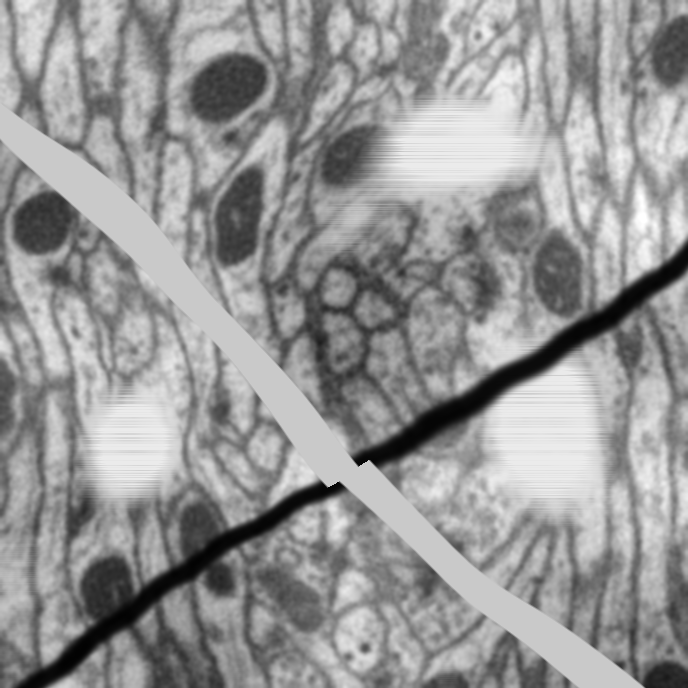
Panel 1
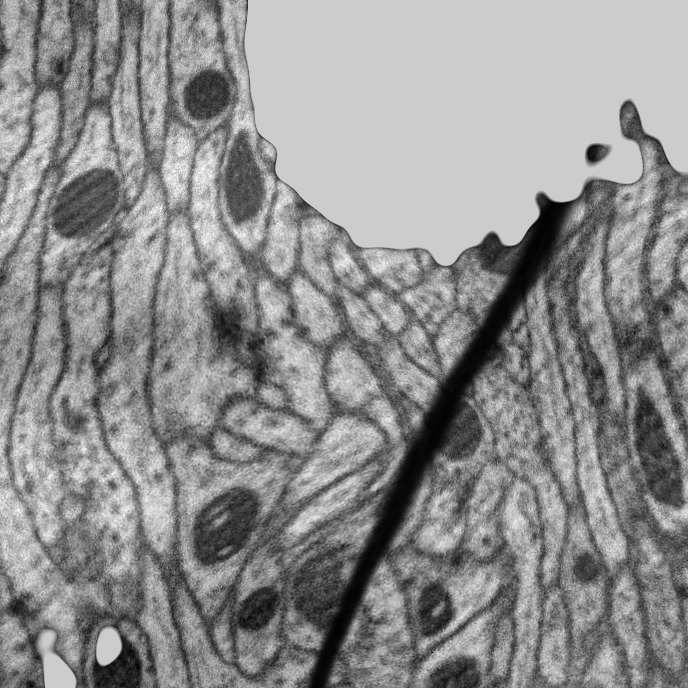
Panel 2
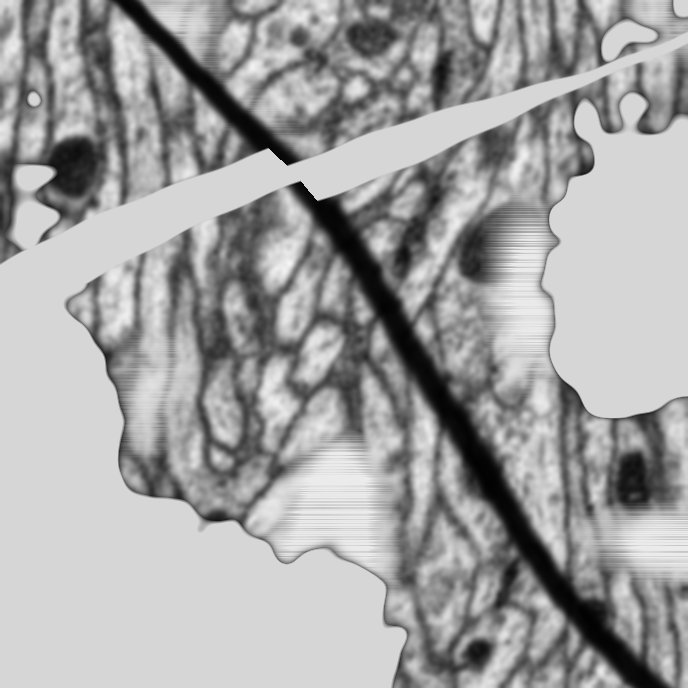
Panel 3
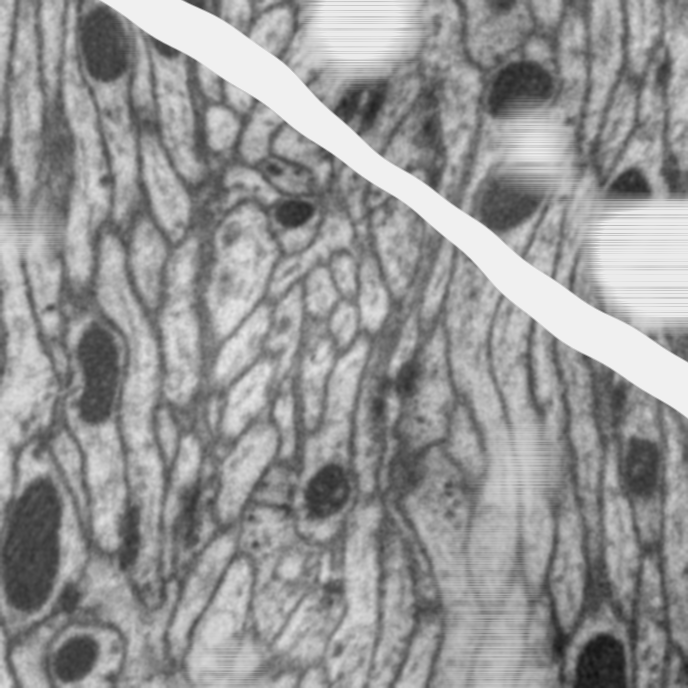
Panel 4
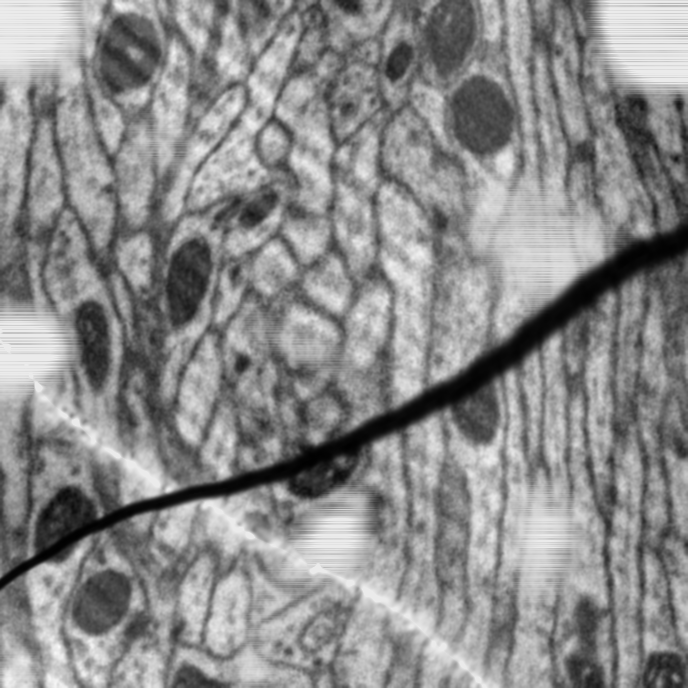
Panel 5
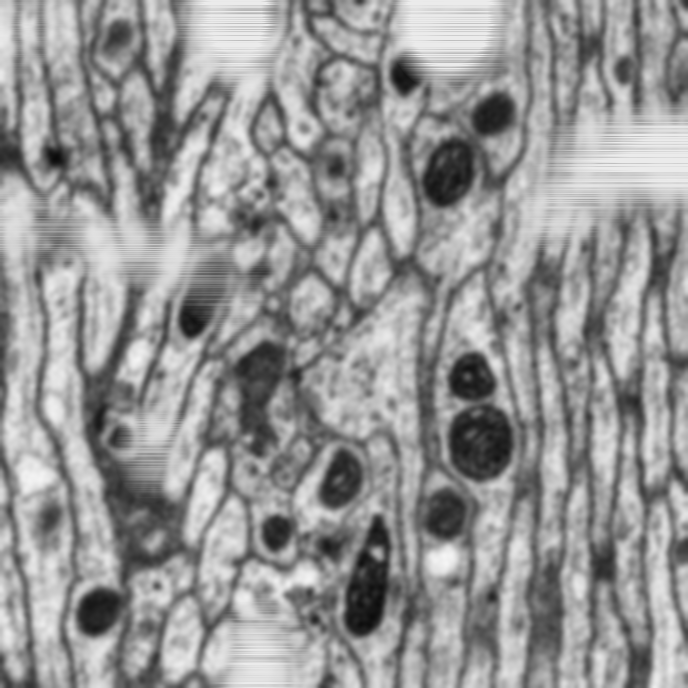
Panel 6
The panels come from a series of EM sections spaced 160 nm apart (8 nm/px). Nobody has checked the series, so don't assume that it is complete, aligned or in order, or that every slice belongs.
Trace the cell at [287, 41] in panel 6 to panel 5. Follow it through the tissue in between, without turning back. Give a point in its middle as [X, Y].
[303, 103]

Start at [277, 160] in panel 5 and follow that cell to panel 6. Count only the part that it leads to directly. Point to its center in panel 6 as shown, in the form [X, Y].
[270, 134]

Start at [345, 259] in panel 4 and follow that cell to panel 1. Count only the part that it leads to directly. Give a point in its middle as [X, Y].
[375, 312]

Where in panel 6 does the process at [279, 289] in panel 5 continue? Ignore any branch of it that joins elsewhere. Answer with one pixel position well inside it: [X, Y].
[278, 269]

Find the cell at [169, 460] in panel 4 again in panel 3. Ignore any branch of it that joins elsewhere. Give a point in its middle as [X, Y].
[215, 505]

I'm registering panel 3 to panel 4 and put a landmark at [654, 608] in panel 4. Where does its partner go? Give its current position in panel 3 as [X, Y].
[651, 600]

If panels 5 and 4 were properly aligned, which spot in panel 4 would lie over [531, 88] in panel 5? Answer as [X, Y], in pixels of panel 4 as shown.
[585, 68]

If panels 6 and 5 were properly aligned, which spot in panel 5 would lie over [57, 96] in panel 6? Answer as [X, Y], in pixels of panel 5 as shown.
[65, 101]

